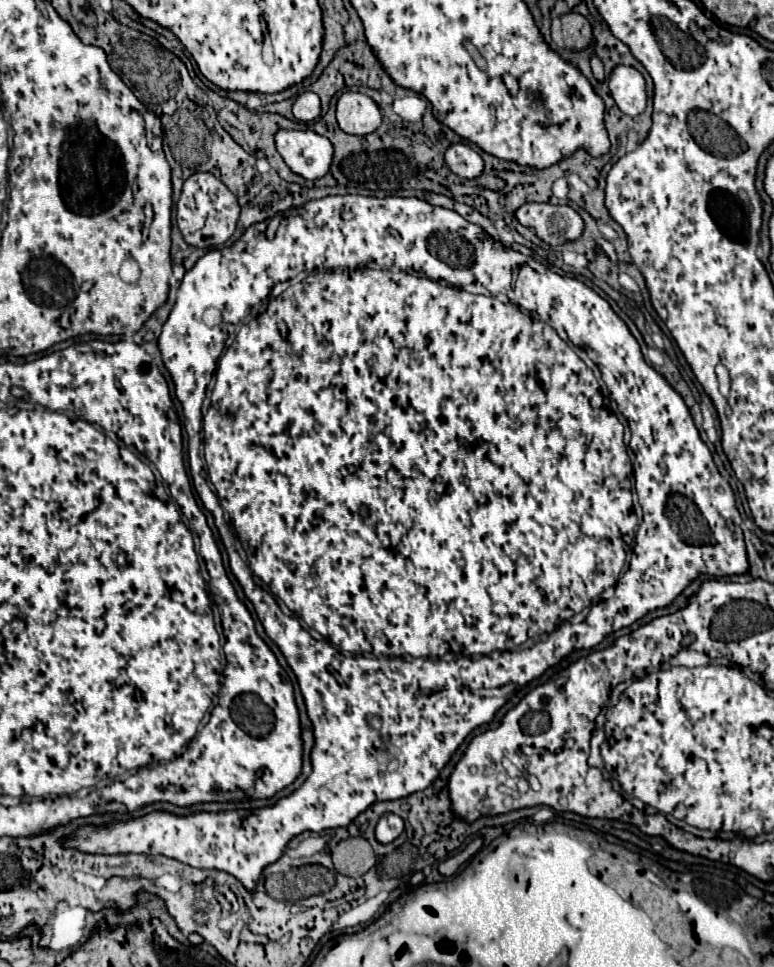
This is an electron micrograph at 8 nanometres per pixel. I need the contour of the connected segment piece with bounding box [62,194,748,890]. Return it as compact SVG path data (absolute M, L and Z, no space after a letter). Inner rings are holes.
M346 194L346 196L326 196L326 198L320 198L320 200L310 200L310 202L308 202L308 204L304 204L304 206L300 206L300 208L290 208L290 210L286 210L286 212L282 212L282 214L280 214L280 222L278 222L278 228L276 228L276 230L274 230L274 234L272 234L272 238L270 238L270 220L266 220L266 222L260 222L260 224L254 224L254 226L252 226L252 228L248 228L248 230L246 230L246 234L244 234L244 236L242 236L242 240L240 240L240 244L234 244L234 246L226 246L226 248L214 248L214 250L210 250L210 252L208 252L208 254L206 254L206 256L202 256L202 258L200 258L200 260L198 260L198 262L196 262L196 264L194 264L194 268L192 268L192 270L188 270L188 272L186 272L186 274L184 274L184 280L182 280L182 286L180 286L180 288L178 288L178 298L176 298L176 304L174 304L174 308L172 308L172 312L170 312L170 316L168 316L168 320L166 320L166 324L164 324L164 326L162 326L162 332L160 332L160 338L158 338L158 348L160 348L160 354L162 354L162 360L164 360L164 366L166 366L166 370L168 370L168 372L170 372L170 376L172 376L172 382L174 382L174 390L176 390L176 398L178 398L178 400L180 400L180 402L182 402L182 410L184 410L184 428L186 428L186 432L188 432L188 464L190 464L190 476L192 476L192 482L194 482L194 488L196 488L196 492L198 492L198 496L200 496L200 500L202 500L202 504L204 504L204 508L206 508L206 510L208 510L208 512L212 512L212 516L214 516L214 524L216 524L216 528L218 528L218 532L220 532L220 538L222 538L222 544L224 544L224 548L226 548L226 554L228 554L228 560L230 560L230 570L232 570L232 574L234 574L234 576L236 576L236 578L238 578L238 582L240 582L240 586L242 586L242 590L244 590L244 592L246 592L246 598L248 598L248 600L250 600L250 602L252 602L252 604L254 604L254 610L256 610L256 616L258 616L258 620L260 620L260 622L262 622L262 626L264 626L264 630L266 630L266 634L268 634L268 636L270 636L270 640L272 640L272 642L274 642L274 644L276 644L276 646L278 646L278 648L280 648L280 652L282 652L282 654L284 654L284 658L286 658L286 662L288 662L288 666L290 666L290 668L292 668L292 672L294 672L294 674L296 674L296 680L298 680L298 686L300 686L300 692L302 692L302 696L304 696L304 702L306 702L306 712L308 712L308 718L310 718L310 722L312 722L312 726L314 726L314 748L312 748L312 754L310 754L310 760L312 760L312 774L310 774L310 776L308 776L308 778L306 778L306 782L304 782L304 784L302 784L302 786L300 786L300 788L296 788L296 790L294 790L294 792L292 792L292 794L290 794L290 796L286 796L286 798L280 798L280 800L278 800L278 802L276 802L276 804L274 804L274 806L264 806L264 808L256 808L256 810L224 810L224 812L196 812L196 814L190 814L190 816L176 816L176 814L170 814L170 812L162 812L162 810L156 810L156 812L148 812L148 814L144 814L144 816L140 816L140 818L130 818L130 820L126 820L126 822L122 822L122 820L112 820L112 822L110 822L110 824L104 824L104 826L80 826L80 828L78 828L78 830L76 830L76 832L74 832L74 834L70 834L70 836L66 836L66 838L64 838L64 842L62 842L62 846L64 846L64 848L74 848L74 850L78 850L78 852L90 852L90 854L130 854L130 852L132 852L132 854L152 854L152 856L156 856L156 854L162 854L162 856L168 856L168 858L176 858L176 860L180 860L180 862L184 862L184 864L190 864L190 866L194 866L194 868L202 868L202 870L224 870L224 872L228 872L228 874L232 874L232 876L236 876L236 878L238 878L238 880L240 880L240 882L242 882L242 884L244 884L244 886L246 886L246 888L248 888L248 890L252 890L252 888L254 888L254 886L256 886L256 882L258 882L258 878L260 878L260 874L262 874L262 870L264 870L264 868L266 868L266 866L268 866L268 864L272 864L272 862L276 862L276 860L278 860L278 858L280 858L280 856L282 856L282 852L284 852L284 850L286 850L286 844L288 844L288 842L290 842L290 840L292 840L292 838L294 838L294 836L298 836L298 834L302 834L302 832L306 832L306 830L312 830L312 832L322 832L322 830L328 830L328 828L338 828L338 826L348 826L348 824L350 824L350 822L352 822L352 820L354 820L354 818L356 818L356 816L358 816L358 814L360 814L360 812L364 812L364 810L366 810L366 808L368 808L368 806L370 806L370 804L374 804L374 802L382 802L382 800L398 800L398 798L406 798L406 796L410 796L410 794L414 794L414 792L418 792L418 790L424 790L424 788L428 788L428 786L430 786L430 784L432 784L432 782L434 782L434 780L436 780L436 778L438 778L438 776L440 776L440 772L442 772L442 768L444 768L444 766L446 766L446 764L448 764L448 762L450 762L450 758L452 758L452 754L454 754L454 752L456 752L456 750L458 750L458 746L460 746L460 744L462 744L462 742L464 742L464 740L466 740L466 736L468 736L468 734L470 734L470 732L472 732L472 730L474 730L474 728L478 728L478 726L482 726L482 724L490 724L490 722L492 722L492 720L494 720L494 716L496 716L496 712L498 712L498 710L500 710L500 708L502 708L502 706L504 706L504 704L506 704L506 698L504 698L504 700L502 700L502 698L498 698L498 696L494 696L494 692L492 692L492 690L498 690L498 688L502 688L502 686L506 686L506 684L514 684L514 686L518 686L518 688L520 688L520 686L526 686L526 684L530 684L530 682L532 682L532 680L536 680L536 678L540 678L540 676L542 676L542 674L544 674L544 672L546 672L546 670L548 670L548 668L550 668L550 666L554 666L554 664L558 664L558 662L560 662L560 660L562 660L562 658L564 658L564 656L568 656L568 654L572 654L572 652L574 652L574 650L580 650L580 648L594 648L594 646L596 646L596 644L600 644L600 642L602 642L602 640L604 640L604 638L606 638L606 636L608 636L608 634L612 634L612 632L616 632L616 630L620 630L620 628L626 628L626 626L630 626L630 624L634 624L634 622L636 622L636 620L640 620L640 618L642 618L642 616L646 616L646 614L648 614L648 612L652 612L652 610L658 610L658 608L666 608L666 606L670 606L670 604L672 604L672 602L674 602L674 600L676 600L676 596L678 596L678 594L680 594L680 592L682 592L682 590L684 590L684 588L686 588L686 586L688 586L688 584L690 584L690 582L692 582L692 580L696 580L696 578L698 578L698 576L700 576L700 574L708 574L708 576L716 576L716 578L722 578L722 576L740 576L740 574L746 574L746 572L748 572L748 558L746 558L746 546L744 546L744 536L742 536L742 528L740 528L740 524L742 524L742 518L740 518L740 512L738 512L738 508L736 508L736 500L734 500L734 492L732 492L732 488L730 488L730 484L728 484L728 482L726 482L726 480L724 480L724 478L722 478L722 476L720 476L720 472L718 472L718 468L716 468L716 464L714 464L714 460L712 460L712 454L710 454L710 450L708 450L708 446L706 446L706 444L704 444L704 442L702 442L702 438L700 438L700 434L698 434L698 430L696 430L696 426L694 426L694 422L692 422L692 416L690 416L690 410L686 410L686 404L684 404L684 400L682 400L682 398L680 398L680 394L678 394L678 392L676 392L676 390L674 390L674 388L672 388L672 386L670 386L670 384L668 384L668 382L666 382L666 380L664 380L664 378L662 378L662 376L660 376L660 374L658 374L658 372L656 372L656 370L654 370L654 368L652 368L652 366L648 366L648 364L646 364L646 362L644 362L644 356L642 356L642 352L640 352L640 346L638 346L638 342L636 342L636 338L634 338L634 336L632 336L632 334L630 334L630 330L628 330L628 326L626 326L626 324L624 324L624 322L622 322L622 320L620 320L620 318L618 318L618 316L616 316L616 314L614 314L614 310L612 310L612 308L610 308L610 304L608 304L608 302L606 302L606 300L604 300L604 298L600 298L600 296L598 296L598 294L596 294L596 292L594 292L594 290L590 290L590 288L588 288L588 286L584 286L584 284L582 284L582 282L580 282L580 280L576 280L576 278L568 278L568 276L560 276L560 274L554 274L554 272L552 272L552 270L546 270L546 272L542 272L542 274L540 274L540 272L536 272L536 270L534 270L534 268L532 268L532 266L530 266L530 264L528 264L528 262L530 262L530 260L532 260L532 258L528 258L528 256L524 256L524 254L520 254L520 252L516 252L516 250L512 250L512 248L506 248L506 246L504 246L504 244L500 244L500 242L498 242L498 240L494 240L494 238L492 238L492 236L488 236L488 234L486 234L486 232L484 232L484 230L482 230L482 228L480 228L480 226L476 226L476 224L472 224L472 222L468 222L468 220L464 220L464 218L462 218L462 216L460 216L460 214L458 214L458 212L454 212L454 210L446 210L446 208L440 208L440 206L430 206L430 204L428 204L428 202L426 202L426 200L420 200L420 198L398 198L398 196L390 196L390 198L384 198L384 200L380 200L380 198L372 198L372 196L358 196L358 194ZM298 274L300 274L300 275L301 275L301 276L300 276L300 278L302 278L302 279L304 279L304 280L302 280L302 282L298 282L298 284L294 284L294 286L290 286L290 285L291 285L291 282L292 282L292 281L293 281L293 280L290 280L290 278L294 278L294 276L298 276ZM466 286L476 286L476 288L486 288L486 290L488 290L488 294L472 294L472 292L462 292L462 290L460 290L460 288L466 288ZM270 290L272 290L272 295L273 295L273 297L272 297L272 298L270 298L270 300L268 300L268 302L266 302L266 304L262 304L262 306L260 306L260 308L256 308L256 312L254 312L254 310L252 310L252 306L254 306L254 304L258 304L258 302L262 302L262 300L264 300L264 298L268 298L268 294L270 294ZM500 292L502 292L502 294L506 294L506 296L508 296L508 298L512 298L512 304L510 304L510 302L508 302L508 304L504 304L504 302L500 302L500 300L498 300L498 298L496 298L496 294L500 294ZM208 308L218 308L218 310L220 310L220 312L222 312L222 322L220 322L220 324L218 324L218 326L206 326L206 324L204 324L204 322L202 322L202 314L204 314L204 310L208 310ZM532 312L536 312L536 314L538 314L538 316L540 316L540 318L544 318L544 314L548 314L548 318L550 318L550 320L552 320L552 322L560 322L560 324L562 324L562 326L564 326L564 329L562 329L562 328L560 328L560 330L559 330L559 332L560 332L560 336L558 336L558 334L556 334L556 330L554 330L554 328L552 328L552 326L550 326L550 324L546 324L546 322L542 322L542 320L536 320L536 318L534 318L534 316L532 316ZM248 314L250 314L250 320L248 320L248 322L246 322L246 324L244 324L244 326L242 326L242 328L240 328L240 332L238 332L238 336L236 336L236 338L234 338L234 342L232 342L232 344L230 344L230 346L228 346L228 348L226 348L226 352L224 352L224 342L226 342L226 338L228 338L228 326L236 326L236 324L238 324L238 320L244 320L244 318L246 318L246 316L248 316ZM568 338L570 338L570 342L572 342L572 344L576 344L576 346L580 346L580 348L582 348L582 350L586 350L586 354L588 354L588 356L590 356L590 360L592 360L592 362L594 362L594 364L596 364L596 366L598 366L598 368L600 368L600 372L602 372L602 380L604 380L604 382L606 382L606 386L608 386L608 390L610 390L610 394L612 394L612 398L614 398L614 400L616 400L616 402L618 402L618 410L620 410L620 412L622 412L622 414L624 414L624 418L625 418L625 419L626 419L626 420L628 420L628 424L630 424L630 430L632 430L632 440L630 440L630 448L632 448L632 450L634 450L634 455L635 455L635 459L634 459L634 461L633 461L633 463L632 463L632 462L630 462L630 456L628 456L628 452L626 452L626 444L624 444L624 426L622 426L622 424L620 424L620 420L618 420L618 418L616 418L616 414L614 414L614 412L612 412L612 410L610 410L610 408L608 408L608 406L606 406L606 402L604 402L604 396L602 396L602 392L600 392L600 384L598 384L598 380L596 380L596 376L594 376L594 372L592 372L592 370L590 370L590 368L588 368L588 366L586 366L586 364L584 364L584 362L582 362L582 360L580 360L580 356L578 356L578 354L576 354L576 352L574 352L574 350L572 350L572 348L570 348L570 346L568 346L568 344L566 344L566 342L564 342L564 341L567 341L567 340L568 340ZM214 370L216 370L216 384L214 384L214 390L212 390L212 404L210 404L210 408L208 408L208 412L206 412L206 416L204 416L204 458L206 458L206 468L208 468L208 476L206 476L206 472L204 472L204 462L202 462L202 458L200 458L200 450L198 450L198 448L200 448L200 430L202 430L202 412L200 412L200 408L202 408L202 400L204 400L204 396L206 396L206 386L208 386L208 382L210 382L210 378L212 378L212 374L214 374ZM632 464L633 464L633 476L634 476L634 485L635 485L635 490L636 490L636 492L637 492L637 495L638 495L638 498L639 498L639 503L640 503L640 506L642 506L642 510L643 510L643 520L642 520L642 522L641 522L641 523L640 523L640 525L639 525L639 527L638 527L638 530L637 530L637 532L636 532L636 524L638 524L638 520L636 520L636 514L634 514L634 504L632 504L632 484L630 484L630 474L632 474ZM208 478L210 478L210 482L212 482L212 484L214 484L214 488L216 488L216 494L214 494L214 492L212 492L212 490L210 490L210 488L208 488ZM220 506L222 506L222 508L224 508L224 512L226 512L226 514L228 514L228 518L230 518L230 524L232 524L232 528L234 528L234 532L236 532L236 536L238 536L238 540L240 540L240 544L242 544L242 548L244 548L244 550L246 550L246 558L248 558L248 564L244 564L244 562L242 562L242 558L240 558L240 556L238 556L238 552L236 552L236 546L234 546L234 540L236 540L236 538L234 538L234 534L232 534L232 528L230 528L230 524L228 524L228 522L227 522L227 521L226 521L226 519L225 519L225 517L224 517L224 512L223 512L223 509L222 509L222 508L220 508ZM632 544L634 544L634 552L632 552L632 560L630 560L630 568L628 568L628 570L626 570L626 574L624 574L624 580L622 580L622 582L620 582L620 584L616 584L616 582L618 582L618 578L612 578L612 576L610 576L610 574L612 574L612 572L614 572L614 566L618 566L618 564L620 564L620 574L622 574L622 568L624 568L624 564L626 564L626 554L628 554L628 550L630 550L630 548L632 548ZM256 576L258 576L258 578L260 578L260 580L262 580L262 582L264 582L264 584L266 584L266 586L268 586L268 588L270 588L270 592L272 592L272 594L274 594L274 596L276 596L276 598L280 598L280 600L282 600L282 602L284 602L284 604L286 604L286 606L288 606L288 608L290 608L290 612L292 612L292 614L294 614L294 616L296 616L296 618L290 618L290 616L284 616L284 614L282 614L282 610L280 610L280 606L278 606L278 602L276 602L276 598L274 598L274 596L272 596L272 594L270 594L270 592L266 592L266 590L264 590L264 588L262 588L262 582L260 582L260 580L258 580L258 578L256 578ZM614 586L616 586L616 590L614 590L614 596L612 596L612 598L610 598L610 600L600 600L600 602L598 602L598 604L594 604L594 606L592 606L592 608L590 608L590 614L588 614L588 616L586 616L586 620L584 620L584 622L580 622L580 624L572 624L572 622L570 622L570 620L572 620L572 616L576 616L576 614L578 614L578 612L580 612L580 610L582 610L582 608L584 608L584 606L590 606L590 602L594 602L594 600L596 600L596 598L600 598L600 594L602 594L602 592L604 592L604 590L608 590L608 588L614 588ZM298 618L300 618L300 620L304 620L304 622L306 622L306 624L308 624L308 628L312 628L312 630L316 630L316 632L318 632L318 634L320 634L320 638L312 638L312 636L310 636L310 632L308 632L308 630L306 630L306 628L304 628L304 626L302 626L302 624L300 624L300 620L298 620ZM372 716L374 716L374 720L376 720L376 722L374 722L374 724L372 724L372 722L370 722L370 718L372 718Z

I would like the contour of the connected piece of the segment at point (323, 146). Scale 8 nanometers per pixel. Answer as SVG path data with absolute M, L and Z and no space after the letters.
M278 130L276 150L294 174L306 180L322 178L332 164L332 144L312 130Z

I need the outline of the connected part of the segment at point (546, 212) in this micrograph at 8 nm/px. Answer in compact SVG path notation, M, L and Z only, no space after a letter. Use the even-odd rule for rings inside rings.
M524 204L516 218L522 226L534 228L536 236L550 246L578 240L584 232L584 220L572 206Z

